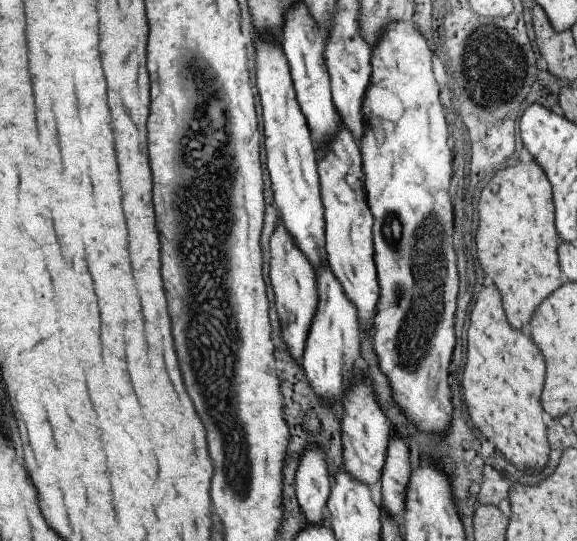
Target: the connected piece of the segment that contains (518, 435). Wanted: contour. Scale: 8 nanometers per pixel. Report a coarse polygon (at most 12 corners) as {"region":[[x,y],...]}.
{"region":[[475,296],[461,392],[471,422],[519,472],[549,444],[539,348]]}

